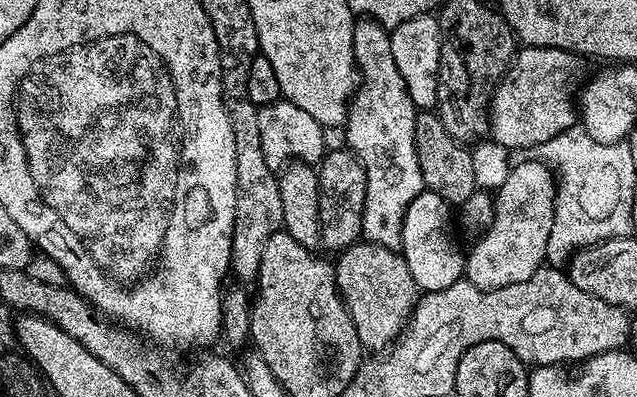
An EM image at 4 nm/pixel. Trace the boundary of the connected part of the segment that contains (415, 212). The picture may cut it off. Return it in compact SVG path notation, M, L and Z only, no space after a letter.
M429 191L416 195L406 212L400 252L408 263L408 271L412 271L412 279L422 293L444 291L444 287L452 287L452 283L463 280L466 258L463 250L454 246L450 221L452 225L452 207L447 201L440 199L440 195Z

